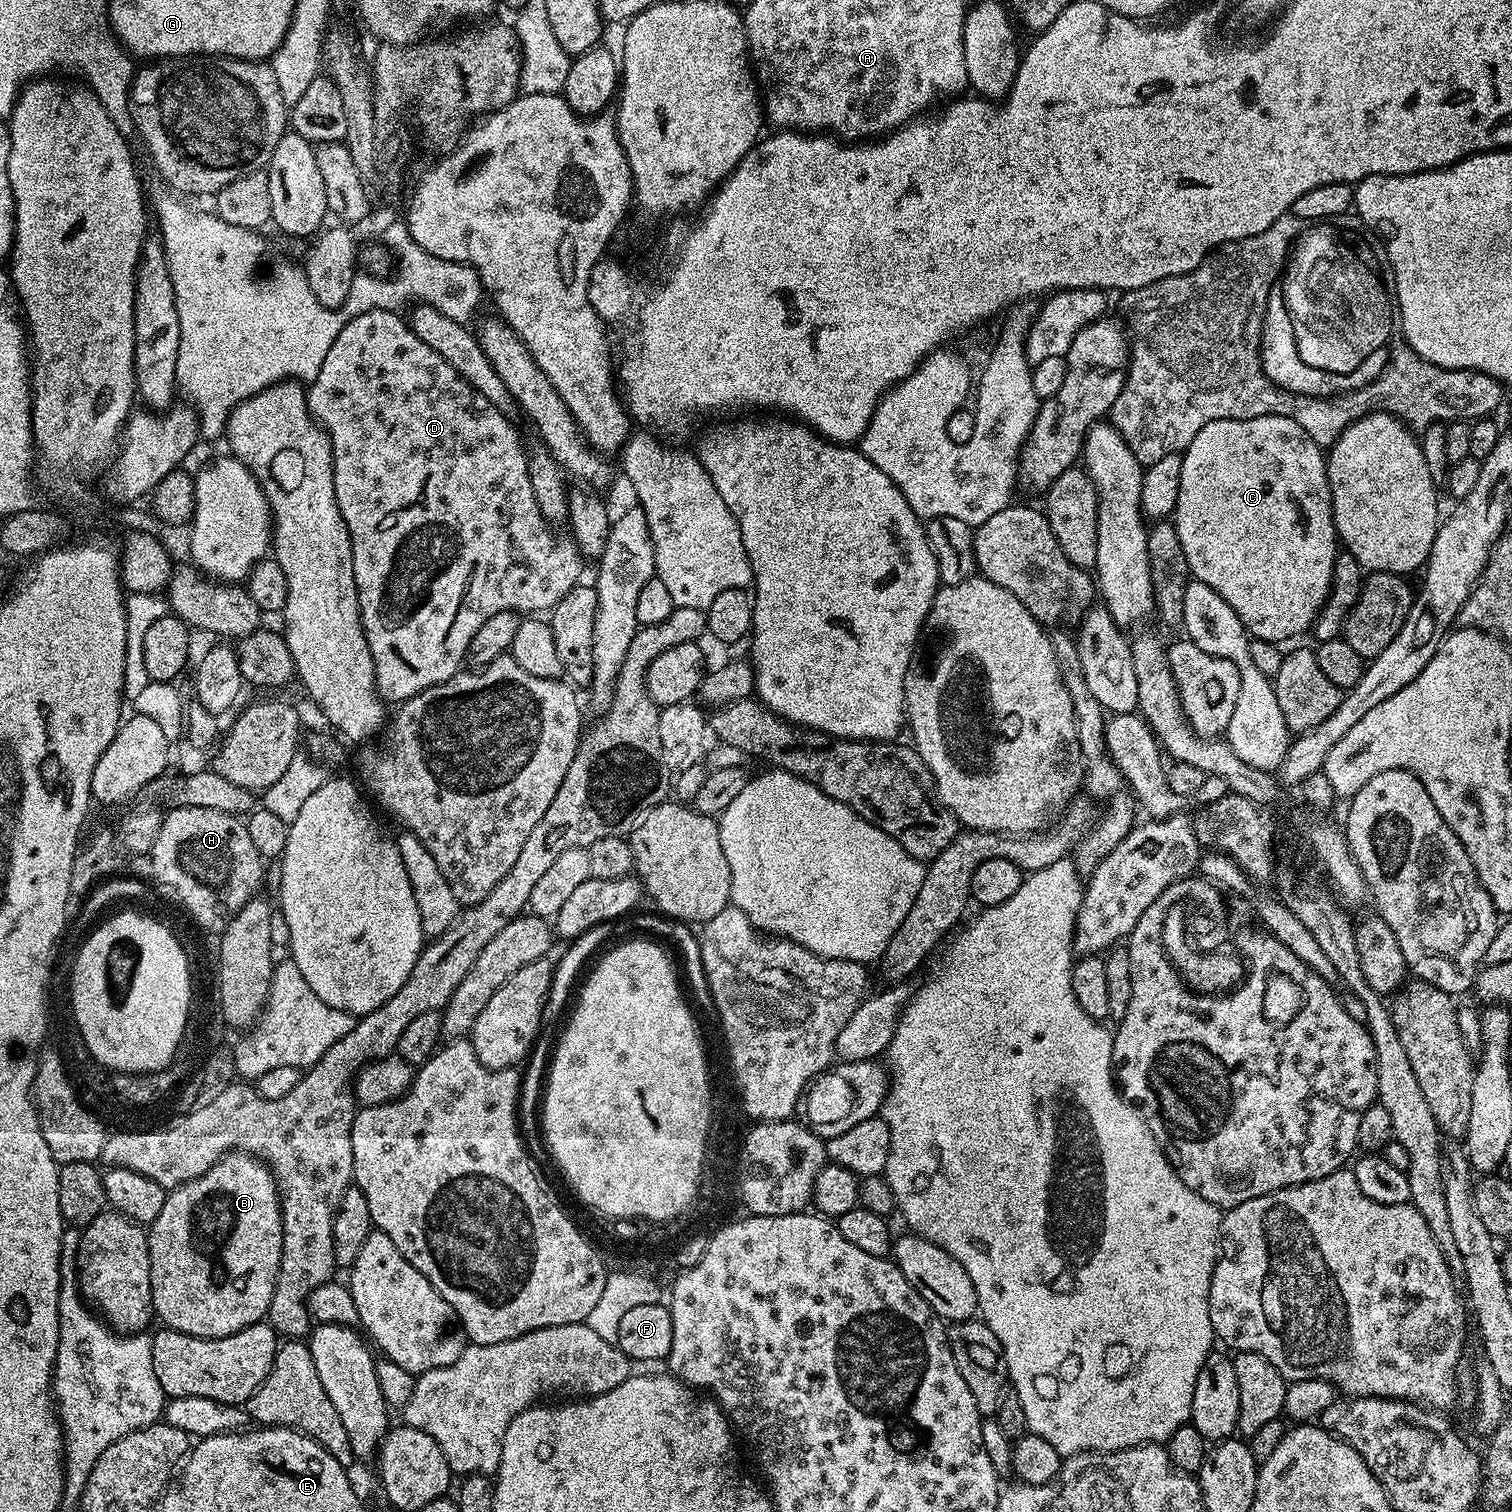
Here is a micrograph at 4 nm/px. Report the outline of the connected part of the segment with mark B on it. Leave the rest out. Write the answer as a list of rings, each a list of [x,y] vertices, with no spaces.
[[[235,1151],[219,1160],[210,1170],[206,1170],[206,1174],[171,1189],[161,1212],[158,1213],[158,1218],[154,1218],[154,1222],[147,1229],[147,1234],[150,1250],[152,1311],[155,1319],[161,1320],[159,1323],[163,1327],[173,1328],[174,1331],[187,1336],[213,1340],[226,1338],[230,1334],[238,1334],[238,1330],[248,1328],[251,1324],[261,1323],[267,1317],[282,1258],[282,1214],[280,1213],[280,1197],[276,1190],[276,1177],[272,1175],[272,1171],[268,1169],[263,1160],[257,1160],[247,1152]]]

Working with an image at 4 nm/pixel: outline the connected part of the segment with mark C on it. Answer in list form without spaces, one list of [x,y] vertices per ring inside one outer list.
[[[1263,416],[1262,418],[1218,418],[1206,422],[1198,434],[1190,442],[1190,446],[1183,449],[1184,461],[1182,462],[1182,478],[1178,486],[1178,502],[1174,513],[1174,525],[1177,536],[1181,540],[1182,551],[1186,556],[1191,575],[1217,591],[1233,608],[1234,613],[1244,624],[1244,629],[1249,637],[1257,640],[1270,640],[1273,642],[1285,642],[1291,636],[1300,636],[1304,631],[1311,629],[1316,622],[1316,616],[1324,599],[1328,597],[1328,591],[1332,585],[1334,574],[1334,562],[1338,551],[1338,537],[1334,518],[1332,517],[1332,495],[1328,485],[1328,465],[1326,463],[1325,449],[1320,448],[1294,422],[1294,418],[1285,416]]]

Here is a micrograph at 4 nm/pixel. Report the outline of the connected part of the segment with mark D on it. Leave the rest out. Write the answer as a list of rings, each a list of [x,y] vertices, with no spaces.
[[[371,308],[348,320],[346,326],[342,326],[342,334],[334,338],[334,346],[330,346],[318,370],[318,378],[314,378],[306,388],[313,420],[332,439],[334,494],[352,543],[360,621],[374,662],[376,690],[388,702],[406,701],[430,686],[446,682],[461,671],[463,664],[460,663],[465,663],[470,642],[474,634],[482,630],[482,622],[486,622],[486,618],[494,618],[494,614],[499,612],[544,614],[555,608],[559,600],[566,598],[566,594],[570,594],[570,590],[581,583],[580,575],[586,564],[575,540],[565,538],[556,544],[552,537],[553,529],[538,510],[534,486],[530,486],[528,452],[520,445],[517,425],[507,420],[482,393],[474,390],[474,386],[467,384],[458,370],[454,370],[454,366],[442,358],[442,354],[430,350],[430,346],[426,346],[426,342],[412,332],[409,321],[405,317],[403,320],[400,315],[399,311],[391,308]]]

